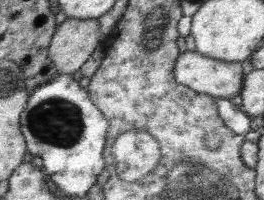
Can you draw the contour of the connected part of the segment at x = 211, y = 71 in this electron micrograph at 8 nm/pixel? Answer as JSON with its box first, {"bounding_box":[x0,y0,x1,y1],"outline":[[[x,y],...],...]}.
{"bounding_box":[174,52,245,99],"outline":[[[183,52],[174,66],[177,81],[204,96],[231,99],[245,84],[245,74],[240,62],[227,62],[199,54]]]}

